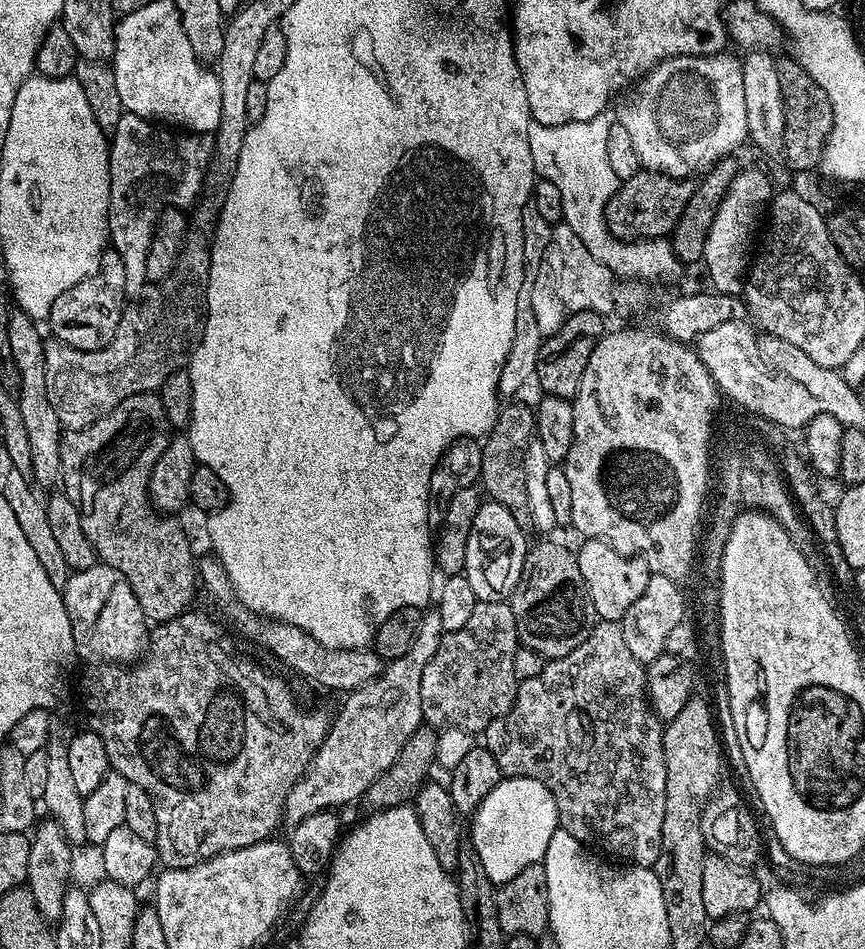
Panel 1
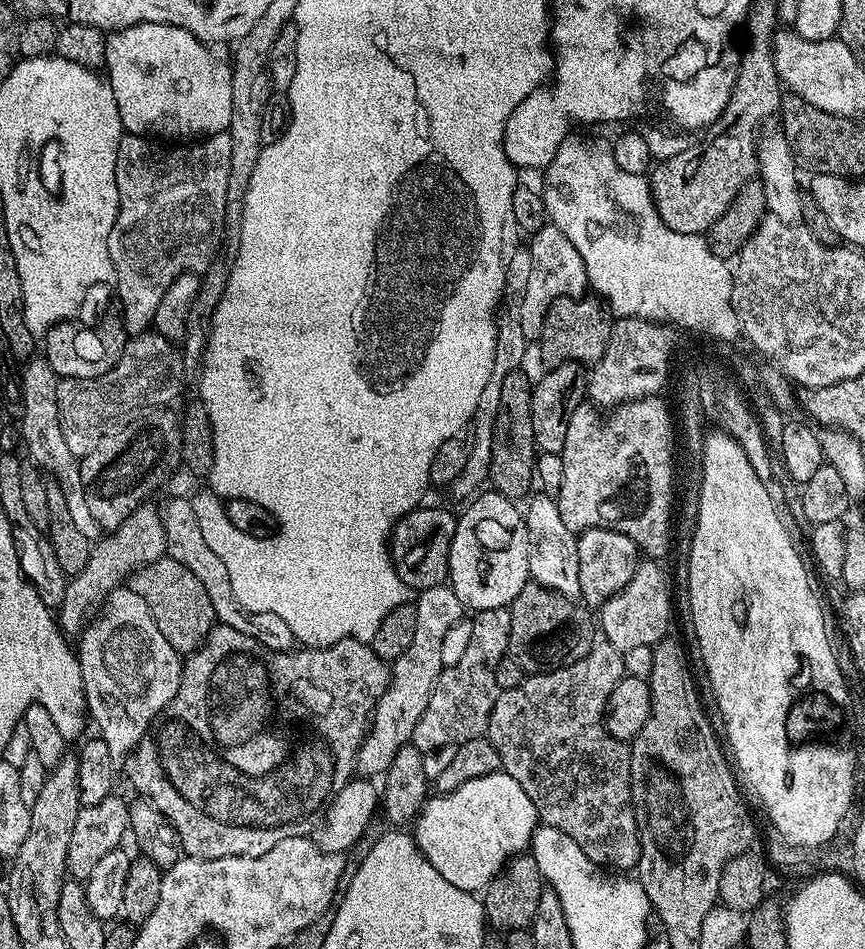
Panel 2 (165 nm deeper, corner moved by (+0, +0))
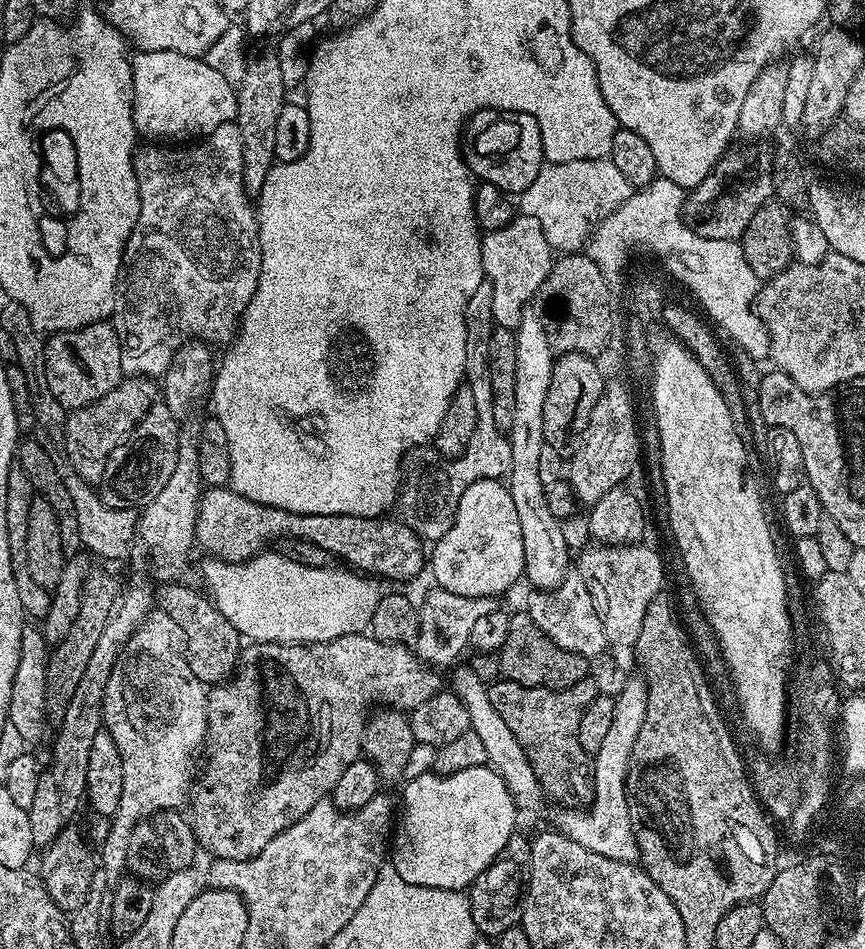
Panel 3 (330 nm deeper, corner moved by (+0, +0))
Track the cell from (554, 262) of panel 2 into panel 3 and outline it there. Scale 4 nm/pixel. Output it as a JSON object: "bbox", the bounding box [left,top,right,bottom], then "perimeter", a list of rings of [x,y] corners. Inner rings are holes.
{"bbox":[480,214,554,330],"perimeter":[[[521,214],[513,215],[511,222],[498,230],[484,232],[480,249],[484,252],[484,275],[493,287],[495,323],[499,327],[515,330],[522,322],[526,309],[533,303],[536,291],[550,274],[554,263],[554,249],[548,244],[537,219]]]}

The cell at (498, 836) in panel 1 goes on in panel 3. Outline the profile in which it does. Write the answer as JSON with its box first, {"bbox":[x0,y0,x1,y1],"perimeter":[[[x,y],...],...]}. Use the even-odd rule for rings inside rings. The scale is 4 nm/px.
{"bbox":[390,766,518,892],"perimeter":[[[485,766],[474,770],[458,770],[458,774],[453,776],[442,776],[435,771],[431,771],[413,780],[408,780],[404,786],[404,817],[401,820],[399,817],[398,827],[394,832],[394,843],[390,848],[391,867],[395,868],[398,875],[406,882],[417,884],[418,886],[437,888],[438,890],[454,890],[455,892],[471,889],[473,882],[490,867],[496,860],[496,855],[502,850],[502,846],[506,846],[506,842],[517,831],[516,815],[518,815],[518,809],[510,790],[506,786],[506,782],[502,782],[502,778],[491,766]]]}

